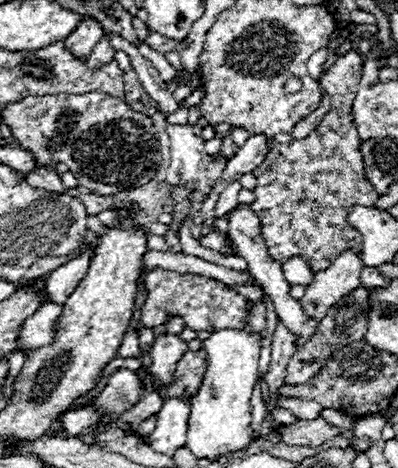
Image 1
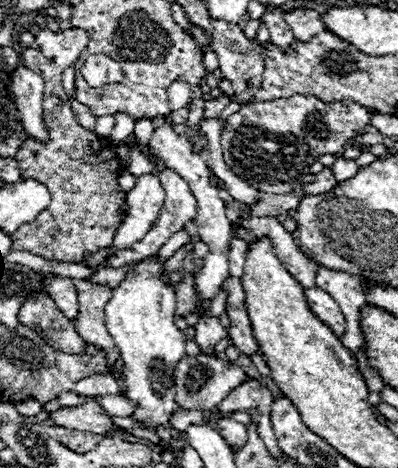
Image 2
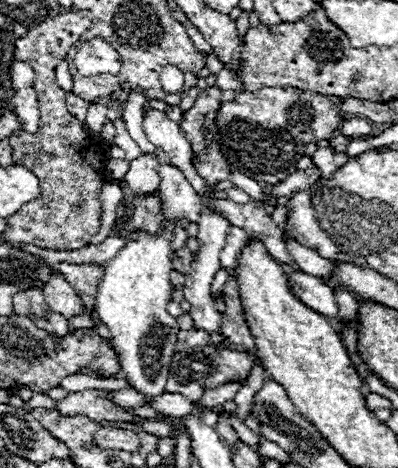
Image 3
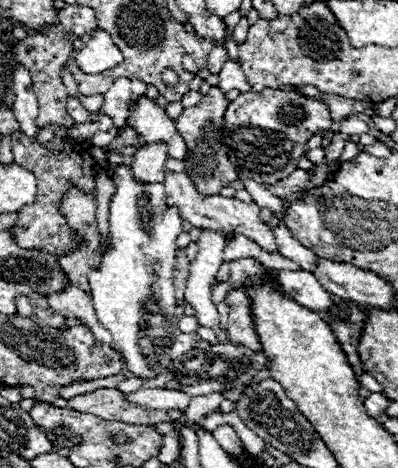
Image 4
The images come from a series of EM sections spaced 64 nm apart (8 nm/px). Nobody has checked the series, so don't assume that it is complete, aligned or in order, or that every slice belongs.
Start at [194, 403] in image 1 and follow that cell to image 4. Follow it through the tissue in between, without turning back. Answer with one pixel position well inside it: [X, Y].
[133, 293]

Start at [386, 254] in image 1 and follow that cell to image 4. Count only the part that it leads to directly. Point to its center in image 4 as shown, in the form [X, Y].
[12, 187]

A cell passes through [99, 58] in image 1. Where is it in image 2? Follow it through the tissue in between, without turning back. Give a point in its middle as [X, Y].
[280, 34]

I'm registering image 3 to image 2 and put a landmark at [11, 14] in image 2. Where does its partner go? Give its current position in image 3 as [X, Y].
[3, 2]

